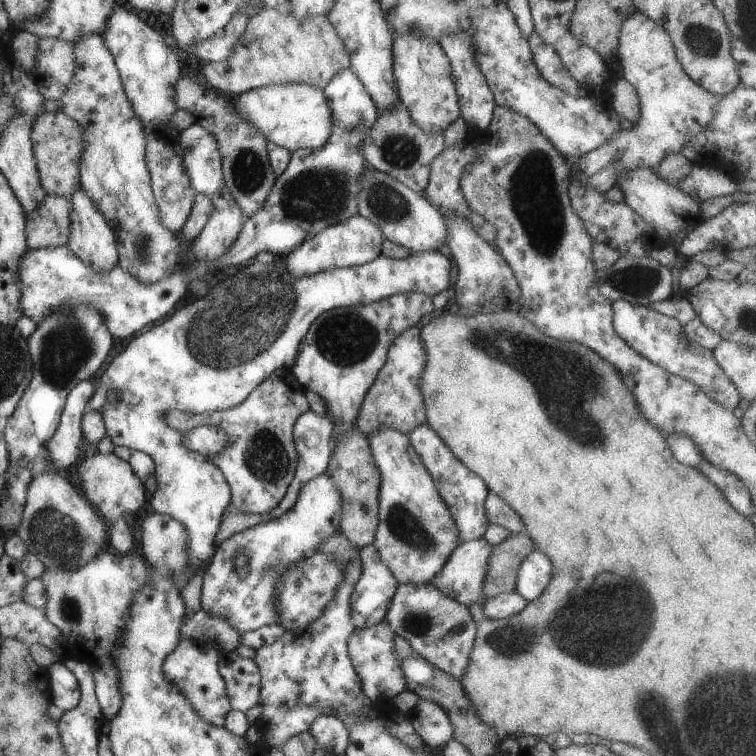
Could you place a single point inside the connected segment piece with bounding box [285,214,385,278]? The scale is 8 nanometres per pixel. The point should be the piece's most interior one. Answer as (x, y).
(355, 241)

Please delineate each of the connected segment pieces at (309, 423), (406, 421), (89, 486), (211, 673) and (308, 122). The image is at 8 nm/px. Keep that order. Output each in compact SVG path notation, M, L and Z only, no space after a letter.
M311 410L302 414L302 417L298 418L298 421L294 424L293 438L298 454L298 464L296 464L296 472L294 472L294 478L292 478L290 488L279 505L282 511L289 511L294 507L296 500L298 500L300 490L306 485L306 482L326 472L330 456L333 452L331 438L334 436L334 426L335 424L331 418L322 418L322 416L318 416L316 412Z
M417 326L406 328L390 346L386 362L380 368L372 386L368 388L360 406L355 426L360 432L372 434L382 428L398 428L408 435L416 426L427 422L426 404L420 390L420 376L426 368L426 348L422 342L422 330Z
M96 452L92 457L86 457L78 467L82 490L88 502L97 510L102 520L110 526L110 544L120 552L126 554L134 546L132 532L124 520L126 512L134 512L146 500L145 484L138 478L129 462L120 460L113 452L101 454Z
M182 639L162 662L164 678L172 686L176 686L178 692L182 692L186 696L190 706L196 710L198 718L202 718L204 722L218 726L218 728L224 727L226 716L231 710L225 683L219 672L219 654L213 647L202 645L196 640Z
M287 83L258 87L234 97L234 111L246 122L254 124L266 141L273 146L280 146L298 151L304 148L318 149L324 146L332 134L334 118L328 104L328 98L322 88L307 83Z

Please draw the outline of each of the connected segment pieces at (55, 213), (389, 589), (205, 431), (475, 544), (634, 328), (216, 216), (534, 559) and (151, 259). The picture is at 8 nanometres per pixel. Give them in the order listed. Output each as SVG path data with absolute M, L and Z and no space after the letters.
M47 195L44 202L27 214L29 248L68 245L72 206L65 197Z
M368 544L361 549L362 556L362 575L352 594L350 594L350 612L352 612L352 624L357 628L370 628L378 622L385 620L388 604L396 594L399 584L394 578L390 568L382 561L378 550L373 544Z
M196 426L184 432L182 445L192 453L198 452L209 458L216 456L218 452L222 452L222 448L228 446L228 434L222 428Z
M484 537L472 541L464 541L454 548L448 556L442 570L432 578L431 583L448 598L472 606L474 602L481 601L482 582L486 576L486 564L492 554L492 546Z
M624 300L613 302L613 324L616 334L643 358L664 368L670 374L682 376L700 386L720 406L734 410L741 396L738 388L730 382L710 350L688 339L682 326L674 317L665 316L652 308L632 305Z
M225 187L211 195L212 214L201 234L191 244L194 257L214 260L222 256L238 238L246 218L232 192Z
M536 549L522 560L516 576L514 593L520 594L527 602L535 600L542 594L550 580L552 580L552 562L546 554Z
M88 34L88 36L80 36L76 42L73 43L73 55L74 62L76 64L76 68L74 68L74 75L72 76L72 80L70 80L70 85L66 88L64 94L60 98L60 111L68 118L72 118L80 128L82 128L82 156L80 156L80 175L79 175L79 183L80 187L84 192L86 192L86 196L96 204L96 208L106 216L106 220L108 220L108 224L114 228L114 235L116 236L117 241L117 250L119 253L119 262L118 265L124 270L124 272L128 272L128 274L132 274L136 280L140 280L140 282L144 282L144 284L154 284L154 282L158 282L160 278L164 278L164 276L170 276L170 274L174 274L176 270L180 270L182 266L182 260L180 257L180 240L178 240L176 234L171 232L166 226L163 226L163 221L160 219L160 210L157 206L151 184L151 173L148 169L148 164L146 164L146 136L148 136L146 128L144 128L144 124L142 124L142 120L140 120L140 116L136 114L136 110L134 110L134 106L132 106L132 102L128 100L128 96L126 96L126 90L124 90L124 84L122 84L122 78L120 77L118 68L116 67L114 56L112 56L112 52L110 52L110 48L106 46L106 42L104 42L104 36L102 34Z

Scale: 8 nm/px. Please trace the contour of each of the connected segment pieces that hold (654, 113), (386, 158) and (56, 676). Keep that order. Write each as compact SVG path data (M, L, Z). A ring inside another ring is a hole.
M636 11L636 14L629 16L628 20L624 22L622 30L620 30L619 52L620 65L623 69L622 77L628 80L638 92L641 105L640 118L630 130L620 130L610 142L606 142L606 145L574 159L570 167L570 172L572 170L576 172L574 178L582 186L586 186L590 190L596 190L600 194L606 193L615 186L618 178L624 172L640 168L640 166L655 169L668 154L681 152L682 148L686 146L686 142L690 142L696 134L700 134L710 124L710 120L714 116L714 106L721 100L720 96L714 96L714 94L704 90L702 86L698 86L684 72L682 64L678 61L676 48L664 26L661 23L648 19L638 11Z
M400 100L394 108L384 114L378 113L376 122L366 132L362 142L362 156L368 166L396 178L414 192L423 192L429 184L430 162L445 150L446 138L443 132L426 132L410 116L410 110Z
M63 660L52 664L47 670L50 696L46 706L46 718L59 720L64 712L78 706L81 692L76 676L66 668Z

